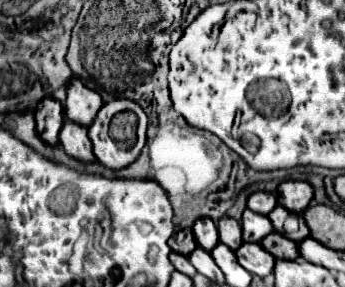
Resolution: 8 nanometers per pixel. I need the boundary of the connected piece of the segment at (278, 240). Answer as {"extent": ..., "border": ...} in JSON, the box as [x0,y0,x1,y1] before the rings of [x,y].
{"extent":[261,232,299,260],"border":[[[271,232],[267,238],[261,240],[261,246],[273,254],[275,258],[281,258],[281,260],[295,260],[299,256],[299,250],[297,250],[297,242],[289,240],[287,236],[279,234],[279,232]]]}

